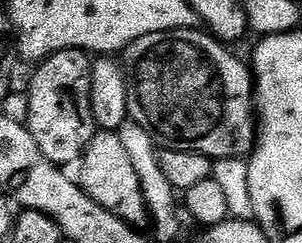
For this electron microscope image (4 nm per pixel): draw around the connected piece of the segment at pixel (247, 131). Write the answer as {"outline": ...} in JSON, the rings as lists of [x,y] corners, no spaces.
{"outline":[[[186,29],[183,31],[160,31],[151,33],[147,37],[139,37],[130,47],[123,52],[123,63],[127,68],[129,81],[129,117],[132,122],[139,124],[152,137],[158,148],[166,151],[190,151],[191,153],[203,153],[203,157],[212,159],[235,159],[245,157],[252,152],[255,140],[259,134],[258,124],[255,122],[255,88],[250,68],[245,67],[232,55],[230,48],[221,40],[213,38],[212,35],[201,29]]]}

